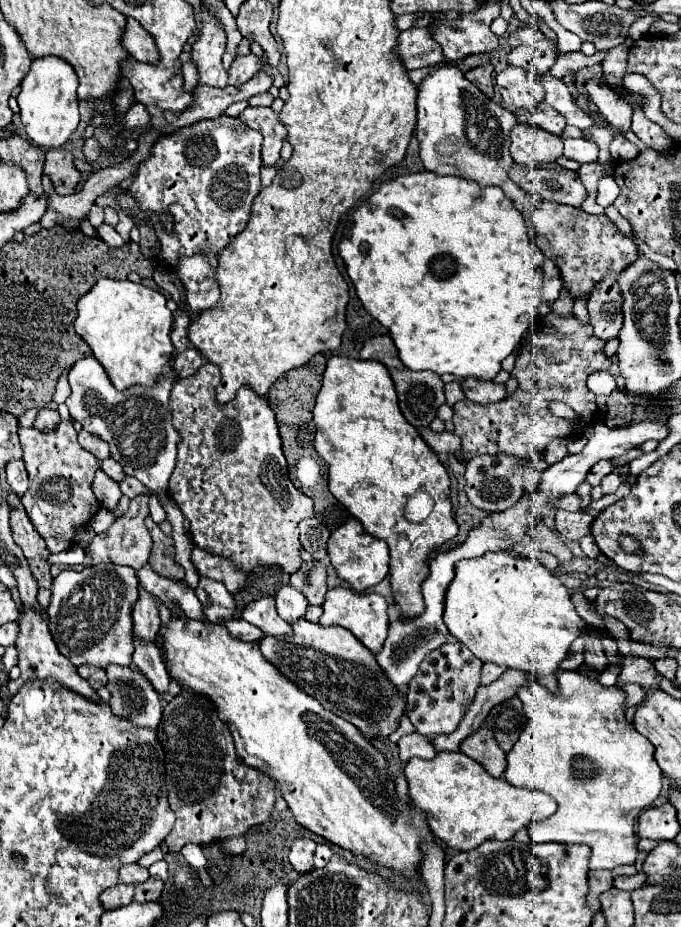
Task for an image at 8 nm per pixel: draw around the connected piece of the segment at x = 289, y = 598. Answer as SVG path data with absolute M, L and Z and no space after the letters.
M282 586L276 594L276 608L278 608L280 618L292 624L294 620L304 618L306 608L308 608L308 600L296 588Z

